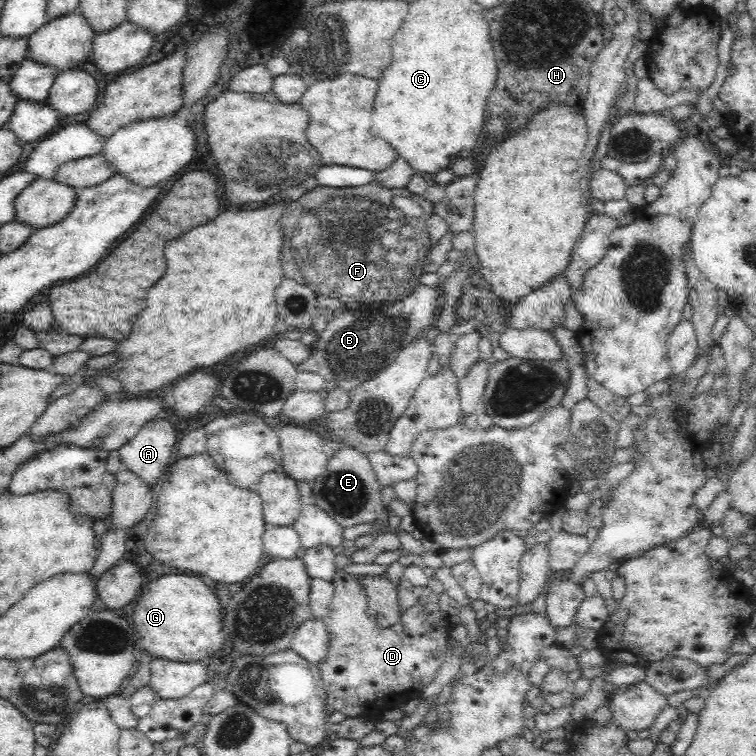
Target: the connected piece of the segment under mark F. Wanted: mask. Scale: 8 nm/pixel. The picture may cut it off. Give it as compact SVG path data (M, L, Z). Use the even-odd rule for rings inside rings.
M378 181L356 188L332 188L317 185L297 201L286 206L281 219L285 231L281 252L285 278L310 287L316 295L318 313L330 320L343 308L360 308L362 304L386 304L406 298L414 292L423 275L422 264L430 250L427 221L433 216L433 203L404 188L386 188Z

